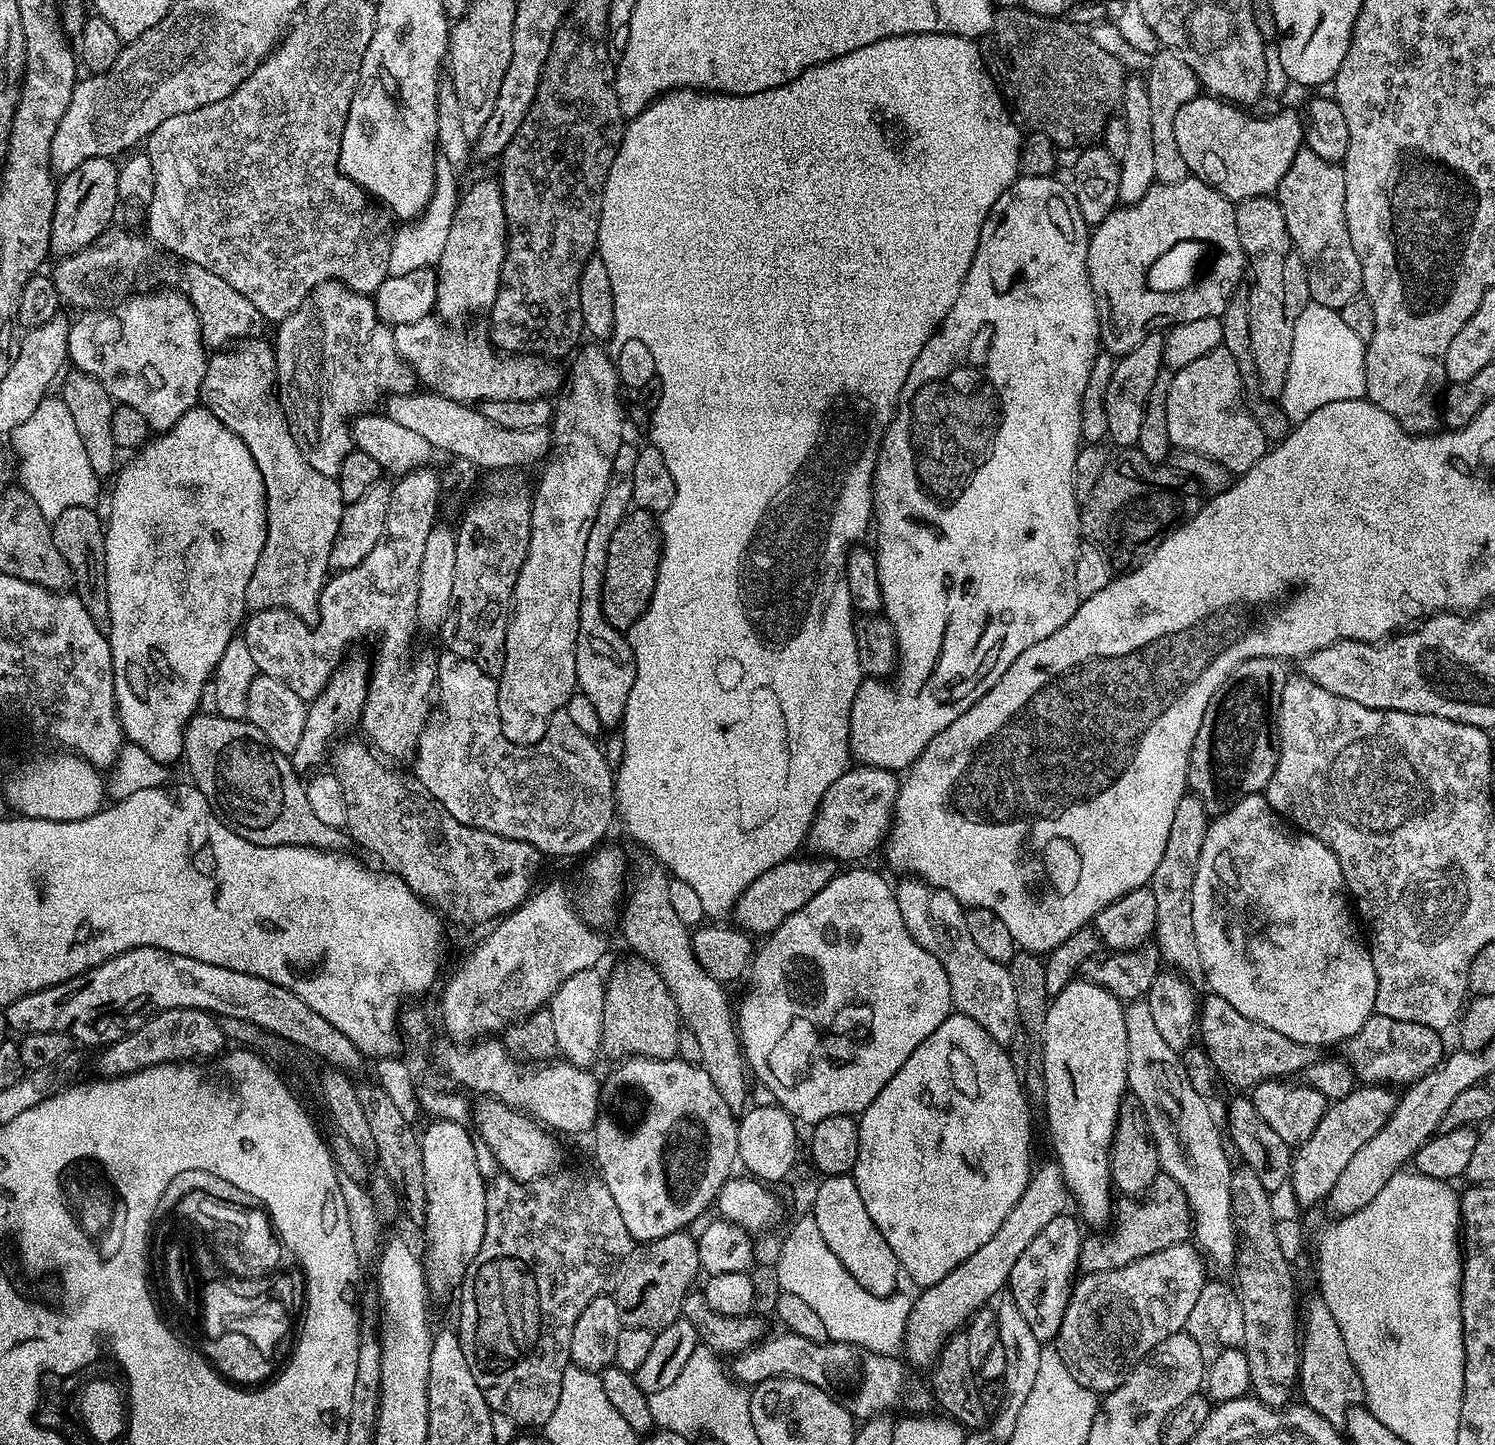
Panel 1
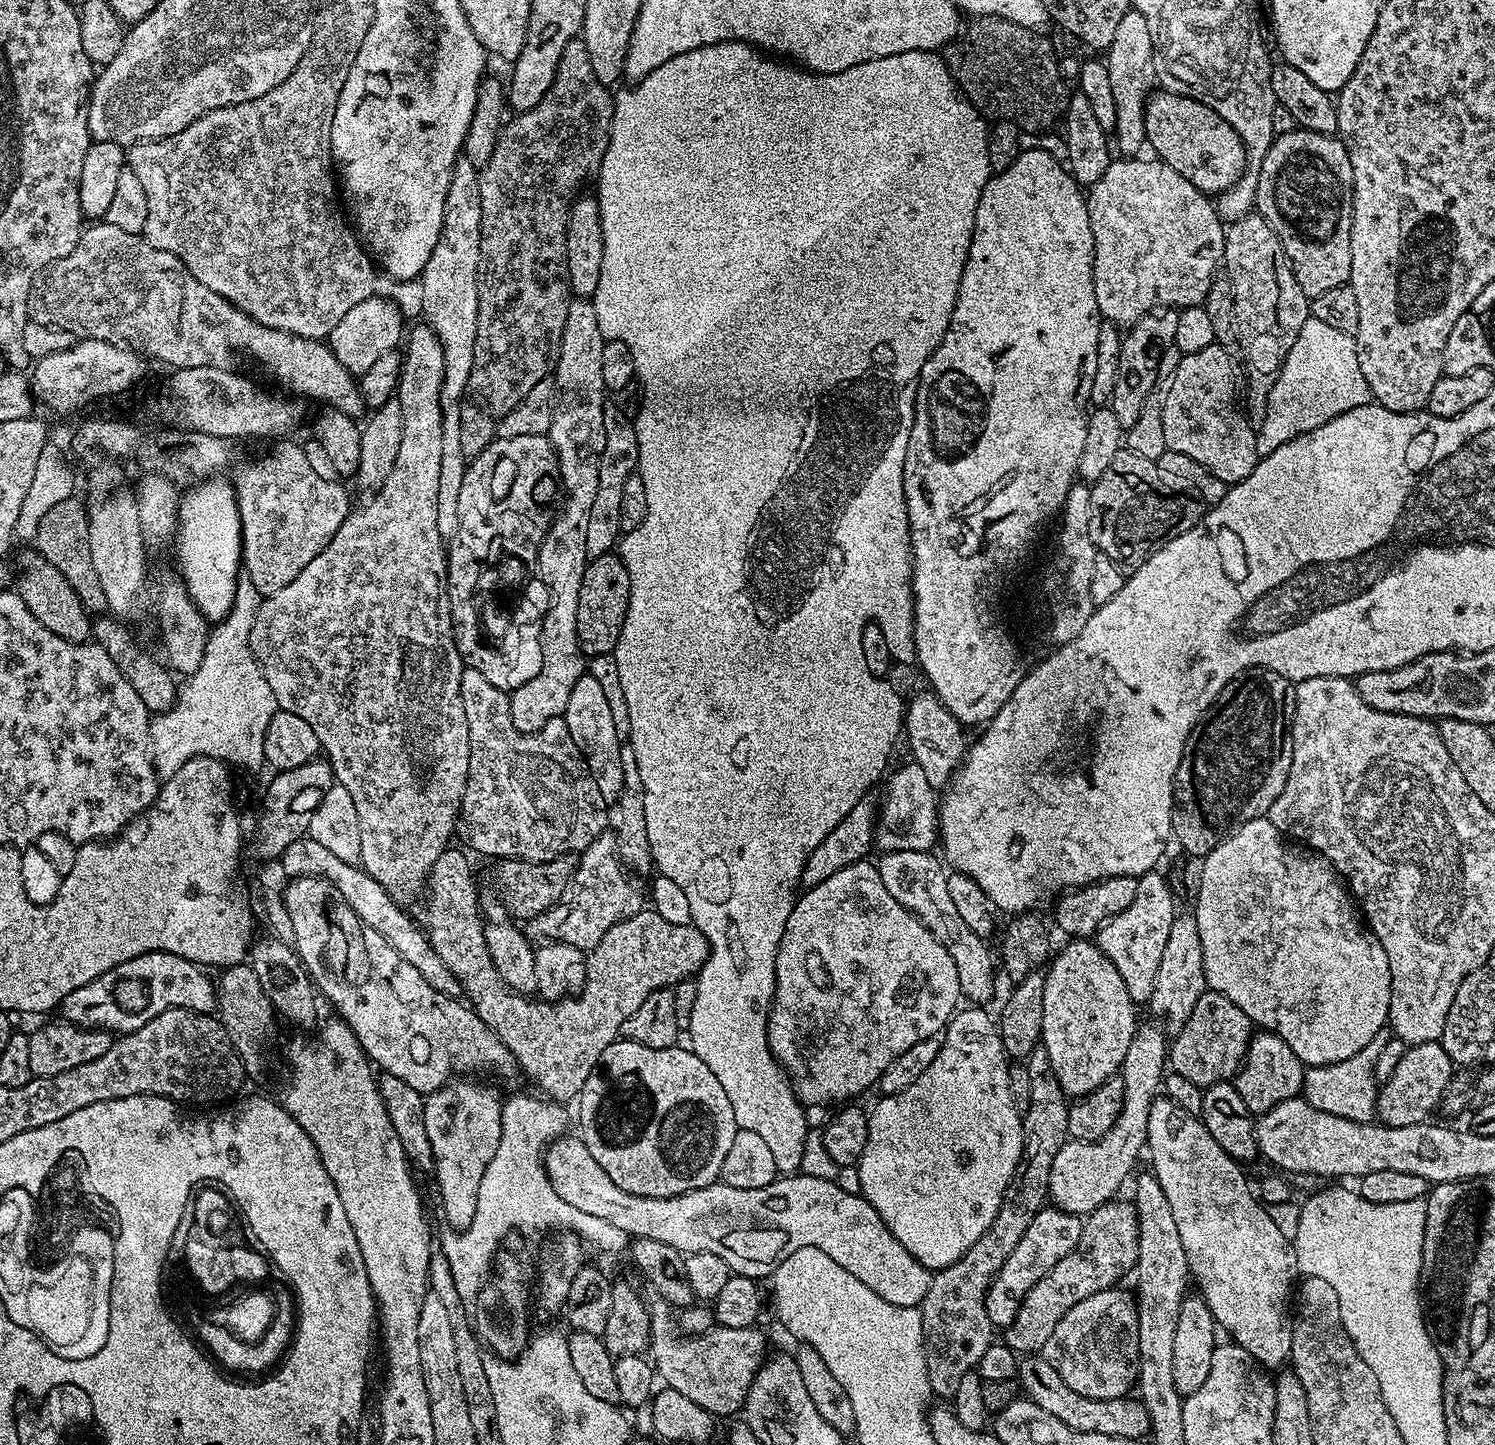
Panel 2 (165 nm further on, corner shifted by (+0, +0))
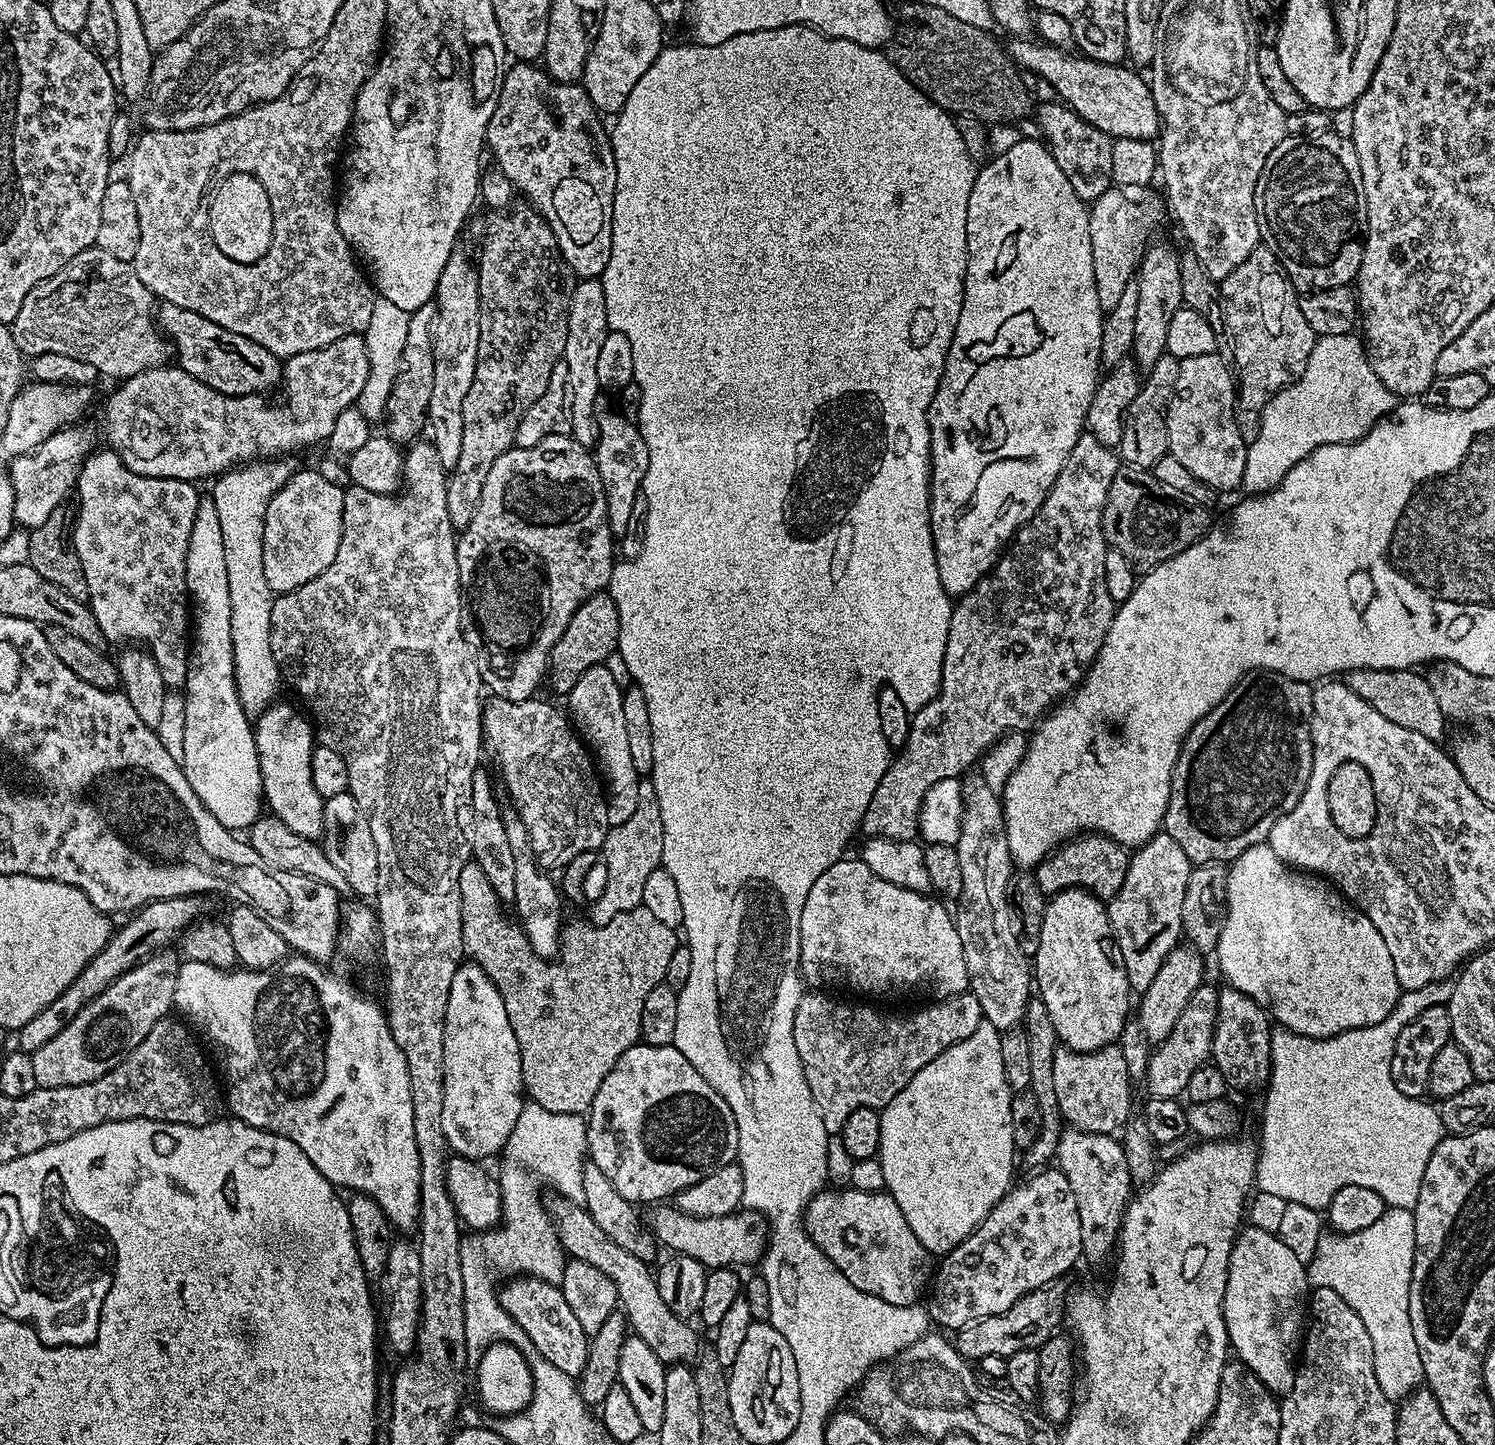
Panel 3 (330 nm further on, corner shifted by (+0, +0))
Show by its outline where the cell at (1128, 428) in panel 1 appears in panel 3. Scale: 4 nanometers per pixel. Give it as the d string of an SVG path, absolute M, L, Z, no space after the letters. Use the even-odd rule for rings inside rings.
M1155 244L1145 251L1134 277L1138 282L1138 310L1134 321L1134 342L1130 356L1140 370L1152 368L1154 362L1158 362L1158 358L1166 355L1166 333L1170 327L1170 318L1174 318L1174 314L1182 306L1182 274L1177 249L1172 249L1168 244Z

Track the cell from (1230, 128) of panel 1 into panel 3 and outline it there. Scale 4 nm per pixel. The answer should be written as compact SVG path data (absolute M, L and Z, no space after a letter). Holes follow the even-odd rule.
M1016 38L1011 43L1006 51L1017 69L1041 76L1072 107L1069 109L1090 126L1113 138L1155 141L1161 135L1161 120L1151 96L1149 81L1143 75L1140 77L1139 71L1120 64L1103 64L1083 54L1067 56L1052 44L1039 44L1036 38Z

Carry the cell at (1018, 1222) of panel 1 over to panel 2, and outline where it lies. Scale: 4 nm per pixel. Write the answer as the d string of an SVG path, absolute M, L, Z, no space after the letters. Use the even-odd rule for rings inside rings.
M1141 1023L1137 1027L1118 1073L1124 1081L1122 1110L1108 1133L1101 1140L1091 1142L1069 1139L1062 1150L1058 1150L1054 1166L1050 1166L1047 1197L1055 1207L1077 1214L1093 1212L1119 1193L1116 1191L1131 1174L1140 1152L1142 1156L1148 1143L1148 1115L1154 1099L1152 1091L1161 1087L1166 1075L1164 1059L1168 1056L1168 1044L1164 1041L1165 1033L1161 1032L1152 1024Z

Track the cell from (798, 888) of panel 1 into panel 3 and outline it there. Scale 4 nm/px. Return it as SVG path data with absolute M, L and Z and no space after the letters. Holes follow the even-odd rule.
M1087 434L1080 436L1078 442L1074 442L1074 450L1070 450L1070 458L1066 458L1054 486L1050 486L1034 518L1030 518L1027 524L1012 537L1006 551L991 565L992 573L989 576L988 573L981 575L980 581L953 603L950 630L946 638L946 654L942 662L940 693L911 717L909 737L906 738L903 748L899 749L898 755L888 765L886 774L882 774L882 782L878 782L878 790L874 790L874 798L870 798L870 806L866 810L864 821L860 823L860 832L865 837L881 836L895 840L916 840L920 830L922 800L926 798L926 790L930 790L934 782L942 782L942 778L963 777L992 745L1013 732L1027 733L1035 729L1049 709L1053 707L1054 702L1065 699L1076 685L1084 683L1084 675L1095 662L1098 650L1104 645L1104 639L1110 630L1112 619L1116 617L1118 607L1106 590L1106 554L1110 545L1104 536L1104 507L1106 506L1106 494L1110 490L1110 482L1114 482L1121 467L1121 461L1113 449L1107 448L1093 436Z

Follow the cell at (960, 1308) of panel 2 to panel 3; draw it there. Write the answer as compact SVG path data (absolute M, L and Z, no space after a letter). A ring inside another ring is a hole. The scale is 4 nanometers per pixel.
M1039 998L1029 1000L1022 1029L1029 1038L1031 1075L1029 1089L1038 1100L1038 1106L1041 1108L1041 1130L1033 1144L1022 1152L1022 1160L1032 1167L1032 1170L1040 1170L1045 1167L1055 1157L1058 1150L1058 1142L1062 1131L1062 1117L1060 1107L1058 1106L1058 1094L1054 1094L1054 1054L1058 1047L1054 1022L1050 1018L1050 1010L1046 1010L1046 1002Z

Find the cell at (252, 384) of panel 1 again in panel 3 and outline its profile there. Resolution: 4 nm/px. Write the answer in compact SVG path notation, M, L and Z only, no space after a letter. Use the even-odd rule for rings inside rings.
M293 471L278 494L270 498L266 508L262 567L266 569L266 582L274 594L306 586L306 582L310 582L310 578L318 578L318 574L334 562L334 554L338 554L338 546L342 542L345 489L339 488L331 480L331 475L315 471Z

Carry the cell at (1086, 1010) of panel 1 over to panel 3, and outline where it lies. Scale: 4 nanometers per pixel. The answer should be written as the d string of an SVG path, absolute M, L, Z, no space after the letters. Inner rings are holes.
M1071 888L1059 892L1045 903L1042 934L1034 957L1034 984L1037 989L1040 987L1038 998L1046 1002L1056 1039L1063 1047L1072 1048L1075 1052L1093 1052L1119 1041L1123 1026L1130 1019L1128 1003L1134 1000L1134 993L1126 978L1122 950L1118 950L1118 942L1112 933L1105 901L1083 888Z

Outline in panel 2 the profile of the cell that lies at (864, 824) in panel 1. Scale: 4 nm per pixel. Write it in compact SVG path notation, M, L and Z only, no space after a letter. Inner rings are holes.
M907 762L892 777L889 775L888 789L884 792L884 805L878 808L878 819L874 824L874 844L881 853L894 850L918 850L932 852L937 847L938 840L938 792L930 786L925 771L915 762Z

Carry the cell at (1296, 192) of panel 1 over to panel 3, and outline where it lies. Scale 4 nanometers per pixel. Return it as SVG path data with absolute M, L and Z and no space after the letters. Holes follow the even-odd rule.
M1329 130L1320 136L1294 138L1285 135L1258 178L1254 194L1256 217L1260 227L1263 247L1272 249L1286 270L1288 280L1297 293L1317 292L1327 288L1343 288L1351 285L1360 273L1364 253L1364 238L1368 227L1366 194L1362 190L1362 170L1358 166L1358 154L1351 139L1338 136Z

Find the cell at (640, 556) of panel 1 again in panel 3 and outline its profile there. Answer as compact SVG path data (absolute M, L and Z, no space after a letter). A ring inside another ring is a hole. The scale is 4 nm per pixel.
M607 591L596 592L590 599L575 605L576 612L567 617L562 631L556 637L556 645L548 657L547 683L552 683L552 688L560 694L566 694L594 666L604 664L607 656L617 651L620 647L618 634L620 633L620 619L618 606L614 606L614 598Z

